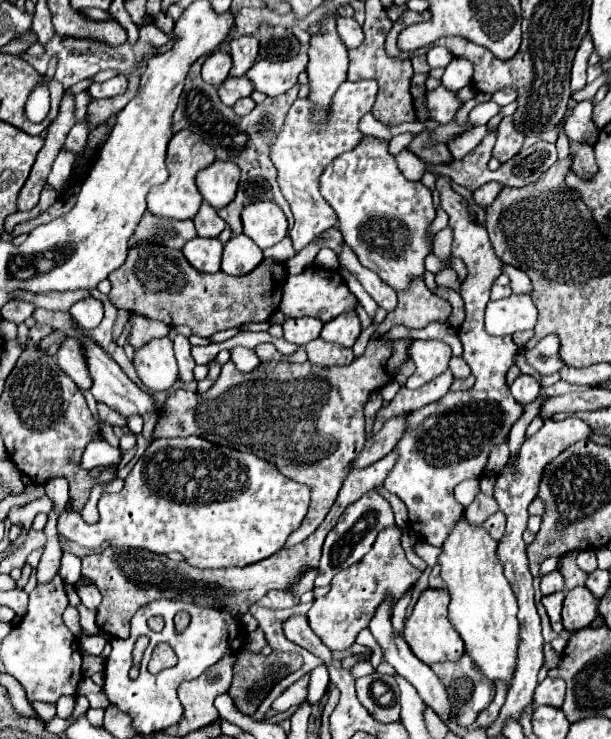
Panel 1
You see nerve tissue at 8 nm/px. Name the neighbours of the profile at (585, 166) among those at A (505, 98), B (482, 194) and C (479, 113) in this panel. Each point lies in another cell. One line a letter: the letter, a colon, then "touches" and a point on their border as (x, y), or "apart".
A: apart
B: apart
C: apart

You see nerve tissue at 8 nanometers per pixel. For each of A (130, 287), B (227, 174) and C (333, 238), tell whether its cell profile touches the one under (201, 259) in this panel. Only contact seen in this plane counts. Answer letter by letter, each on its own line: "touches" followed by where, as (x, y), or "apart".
A: touches (195, 267)
B: apart
C: apart

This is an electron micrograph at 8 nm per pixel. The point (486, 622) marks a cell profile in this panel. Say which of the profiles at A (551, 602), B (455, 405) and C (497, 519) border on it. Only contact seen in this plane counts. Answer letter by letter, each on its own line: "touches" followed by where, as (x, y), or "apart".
A: apart
B: touches (452, 530)
C: touches (489, 533)

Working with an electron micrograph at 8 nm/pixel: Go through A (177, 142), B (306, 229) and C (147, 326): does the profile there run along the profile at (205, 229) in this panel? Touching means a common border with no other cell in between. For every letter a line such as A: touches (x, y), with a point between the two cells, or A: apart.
A: touches (198, 210)
B: apart
C: apart

